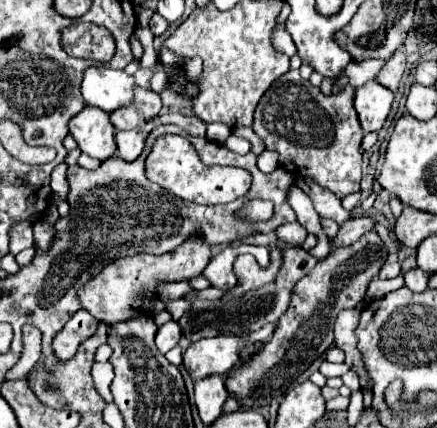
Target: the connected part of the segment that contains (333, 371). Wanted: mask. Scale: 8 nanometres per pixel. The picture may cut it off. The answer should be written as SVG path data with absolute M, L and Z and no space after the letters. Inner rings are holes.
M322 361L322 365L320 365L320 373L326 377L326 379L330 379L330 377L342 377L344 373L348 373L350 371L350 367L346 365L346 363L340 363L340 365L334 365L334 363L330 363L330 361Z

